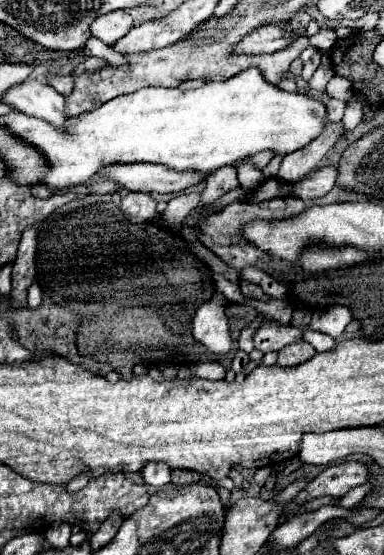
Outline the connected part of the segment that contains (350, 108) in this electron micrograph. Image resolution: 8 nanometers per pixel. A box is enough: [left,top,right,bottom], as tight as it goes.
[342,100,363,132]

